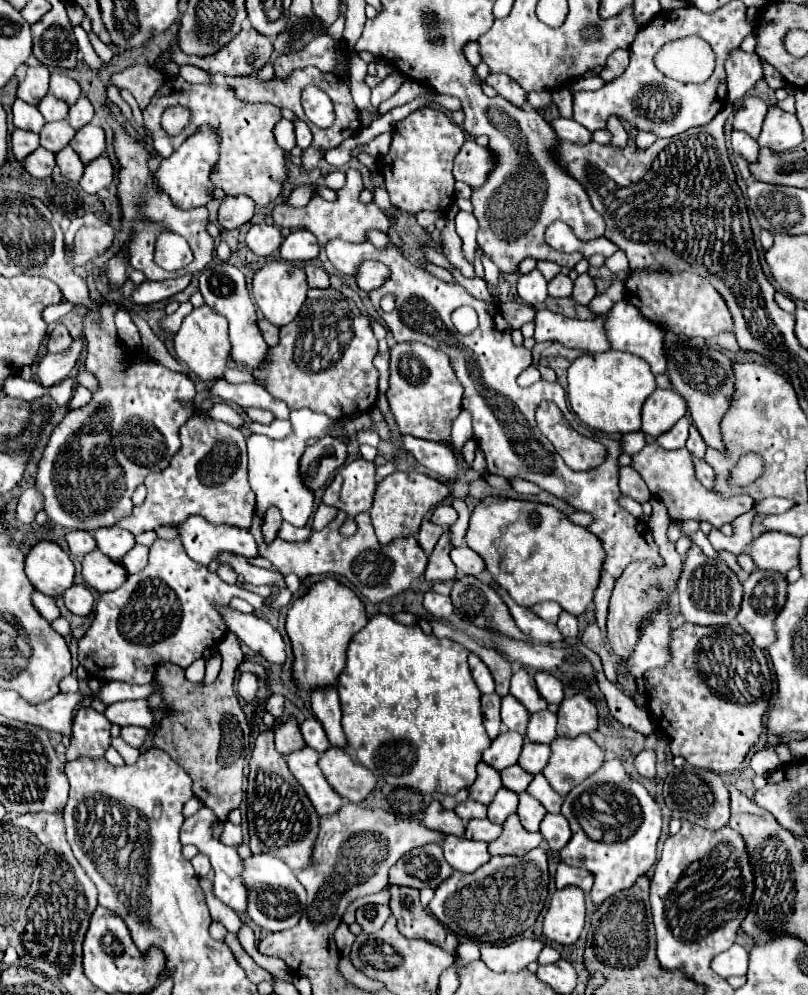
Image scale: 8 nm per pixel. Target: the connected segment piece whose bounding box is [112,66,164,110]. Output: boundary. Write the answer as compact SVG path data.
M130 66L120 74L112 76L112 82L118 88L126 88L134 94L140 110L144 110L154 96L154 92L162 86L164 76L158 74L152 66Z

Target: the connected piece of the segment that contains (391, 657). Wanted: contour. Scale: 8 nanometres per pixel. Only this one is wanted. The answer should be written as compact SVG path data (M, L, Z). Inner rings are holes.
M378 614L374 616L348 644L348 650L346 650L346 668L344 672L340 674L338 678L338 684L336 684L336 690L338 690L338 696L340 696L340 702L342 702L342 728L344 728L344 734L348 738L348 752L360 762L364 764L366 768L370 768L372 772L380 772L380 776L388 782L388 784L394 784L394 786L410 786L414 790L420 790L420 792L442 792L442 794L456 794L460 788L470 788L476 780L476 764L482 760L482 752L490 746L490 738L482 726L482 710L480 710L480 690L478 686L474 684L472 676L470 676L470 668L468 668L468 662L466 662L466 656L468 656L468 650L458 644L458 642L452 642L448 638L436 638L432 634L424 634L422 628L418 626L404 626L400 622L396 622L392 616L386 616L386 614Z

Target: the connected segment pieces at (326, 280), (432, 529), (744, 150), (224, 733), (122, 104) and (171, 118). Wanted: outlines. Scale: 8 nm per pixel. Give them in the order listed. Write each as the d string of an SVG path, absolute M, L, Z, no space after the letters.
M306 264L304 272L308 276L308 286L310 288L328 288L330 286L330 276L324 268L320 268L316 264Z
M428 518L422 522L420 534L418 534L418 542L420 542L420 546L422 546L422 550L424 550L426 554L430 554L430 552L434 550L434 546L436 546L438 538L442 536L442 532L444 532L444 530L442 530L438 524L430 522Z
M740 130L732 132L732 148L734 154L742 154L748 162L756 162L758 158L758 142L754 138L748 138L748 134Z
M228 631L217 648L222 654L222 670L218 680L210 686L202 682L188 682L180 666L158 666L156 682L160 684L164 702L168 702L172 710L156 728L154 746L164 750L190 774L194 780L194 794L202 800L204 806L212 808L220 820L226 820L228 812L238 808L242 800L242 768L250 748L250 728L232 688L236 668L244 660L238 638Z
M110 85L106 89L106 93L107 93L108 98L111 100L111 102L113 102L114 104L116 104L119 107L122 114L128 120L131 120L133 118L132 110L131 110L130 106L120 96L119 89L114 85Z
M172 106L162 114L162 128L170 136L178 136L190 122L190 110L184 106Z

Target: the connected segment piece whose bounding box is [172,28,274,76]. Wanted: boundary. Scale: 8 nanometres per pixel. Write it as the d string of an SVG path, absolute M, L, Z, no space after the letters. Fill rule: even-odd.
M242 28L228 46L222 46L220 52L212 56L186 56L174 44L172 46L172 60L182 66L182 64L194 64L202 70L208 72L218 72L218 74L230 74L230 76L244 76L258 72L270 58L272 58L272 42L270 38L262 36L254 28Z

